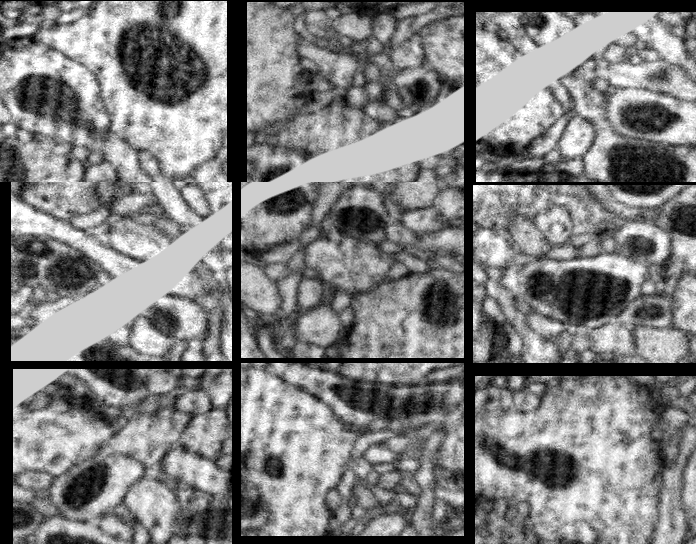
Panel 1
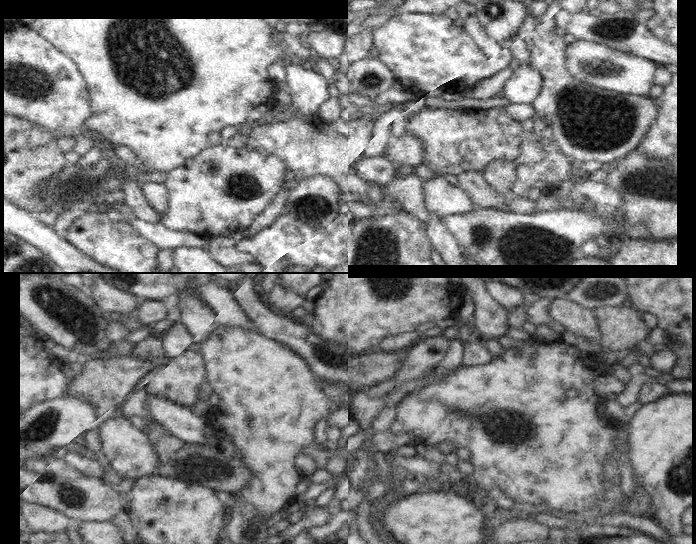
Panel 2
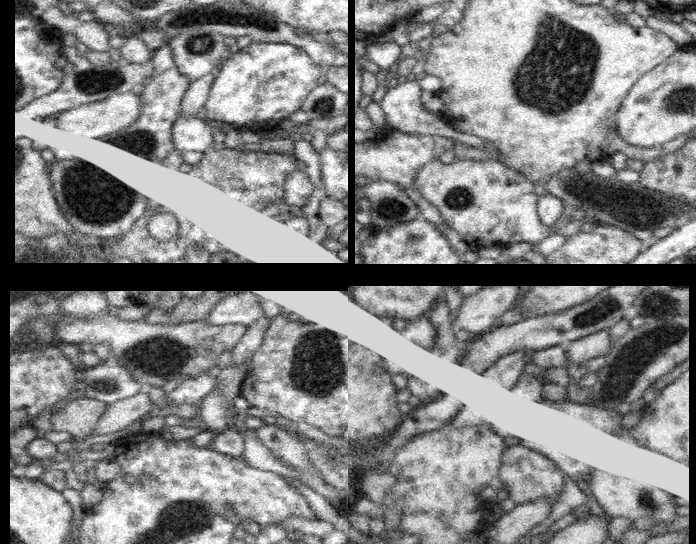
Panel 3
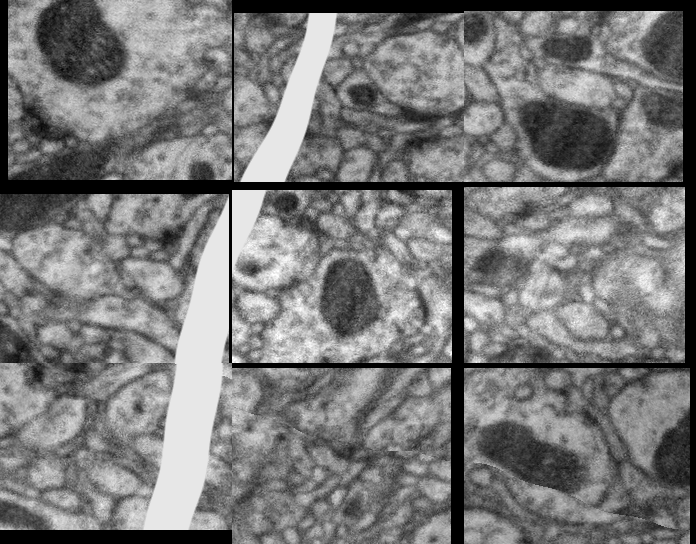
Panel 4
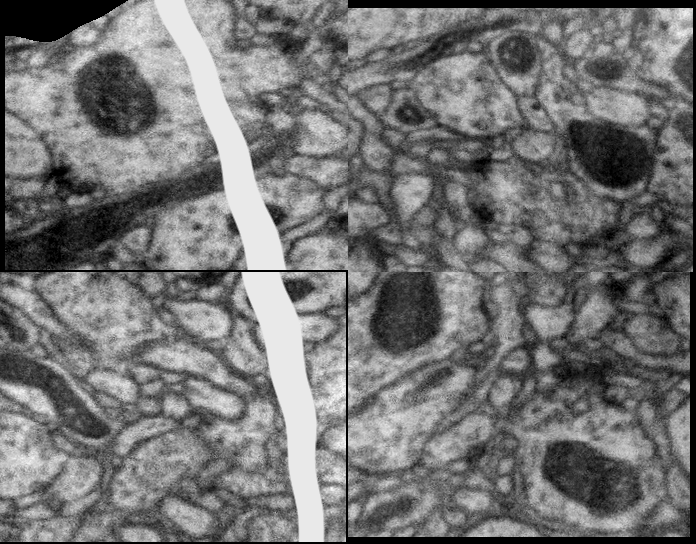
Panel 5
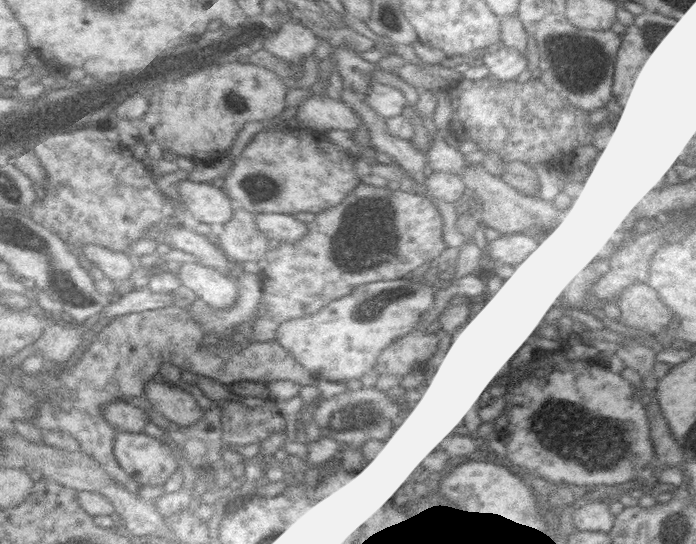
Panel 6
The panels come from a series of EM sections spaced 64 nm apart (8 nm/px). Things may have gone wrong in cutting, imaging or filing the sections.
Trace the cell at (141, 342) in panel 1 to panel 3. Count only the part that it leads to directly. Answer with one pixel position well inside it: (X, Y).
(597, 345)

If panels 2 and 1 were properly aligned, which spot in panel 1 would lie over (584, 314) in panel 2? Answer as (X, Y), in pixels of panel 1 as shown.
(627, 338)

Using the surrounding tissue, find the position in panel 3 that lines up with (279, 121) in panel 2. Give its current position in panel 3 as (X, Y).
(427, 131)

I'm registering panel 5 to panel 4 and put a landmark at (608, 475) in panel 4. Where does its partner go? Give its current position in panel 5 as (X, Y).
(651, 488)

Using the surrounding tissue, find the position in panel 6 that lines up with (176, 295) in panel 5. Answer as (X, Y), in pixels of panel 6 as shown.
(175, 173)

